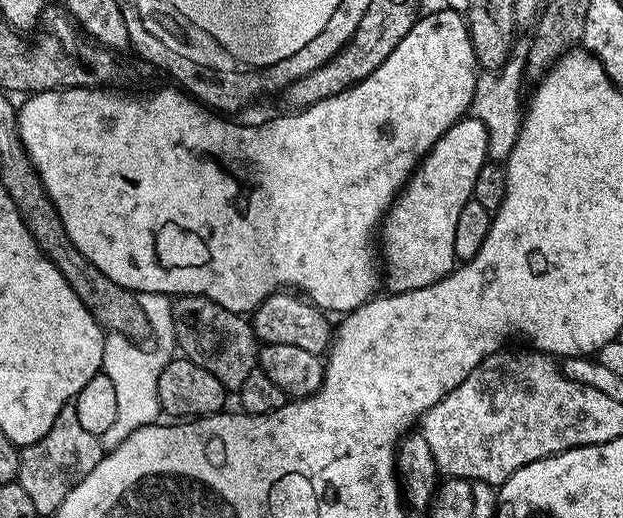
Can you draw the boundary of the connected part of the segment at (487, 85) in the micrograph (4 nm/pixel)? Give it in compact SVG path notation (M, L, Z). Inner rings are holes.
M523 40L518 43L518 52L512 53L511 59L502 72L480 73L475 85L475 95L471 101L470 113L481 124L487 126L489 132L489 148L487 156L496 164L506 163L508 156L519 139L519 129L523 126L523 115L525 113L525 94L523 98L524 55L530 50L530 41Z

